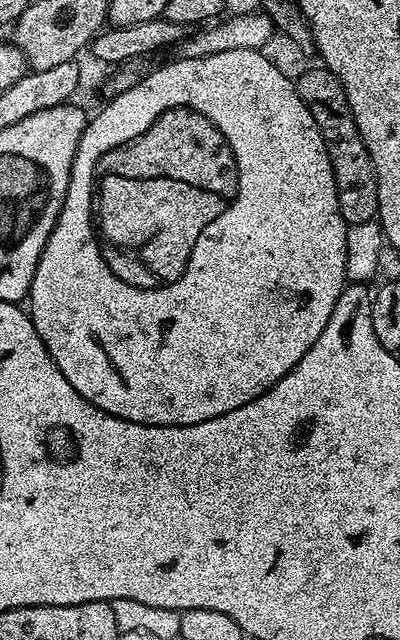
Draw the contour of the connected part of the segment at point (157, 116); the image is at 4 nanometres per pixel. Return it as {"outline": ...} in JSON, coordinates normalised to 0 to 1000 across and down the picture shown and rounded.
{"outline":[[[578,77],[568,83],[538,83],[505,92],[435,91],[433,98],[398,106],[395,111],[378,113],[375,117],[365,116],[328,139],[280,150],[270,156],[273,163],[235,186],[230,181],[215,191],[213,206],[203,209],[203,219],[183,247],[178,283],[168,295],[168,308],[158,314],[158,327],[148,333],[138,358],[98,402],[88,433],[73,447],[68,484],[118,552],[128,552],[138,570],[148,570],[148,583],[158,583],[158,589],[168,589],[168,595],[178,595],[185,608],[218,627],[228,627],[228,633],[258,639],[273,648],[358,664],[465,667],[468,664],[488,664],[498,658],[528,658],[558,645],[578,645],[578,639],[598,639],[598,633],[618,633],[618,627],[638,627],[638,620],[678,609],[735,573],[748,564],[748,558],[758,558],[758,552],[768,552],[768,545],[778,545],[778,539],[788,539],[798,520],[808,520],[808,508],[818,508],[818,502],[838,483],[838,470],[848,470],[855,452],[868,447],[863,433],[868,350],[863,341],[843,330],[848,327],[843,284],[833,275],[833,259],[823,250],[813,222],[788,195],[788,183],[778,183],[768,164],[748,152],[735,125],[720,123],[668,88],[653,84],[663,83],[650,78]]]}

